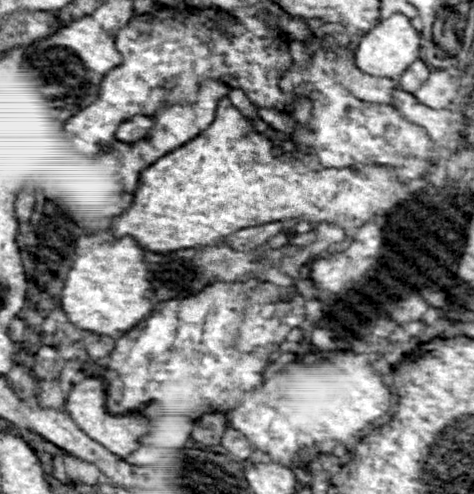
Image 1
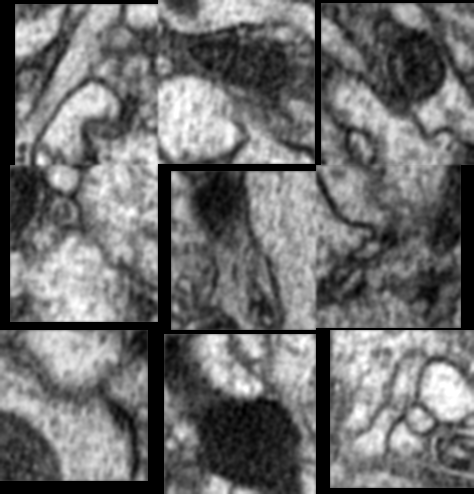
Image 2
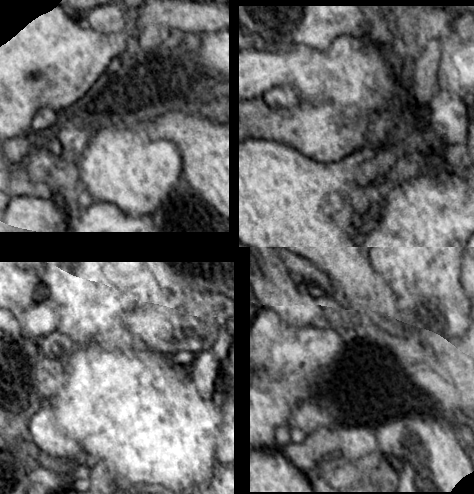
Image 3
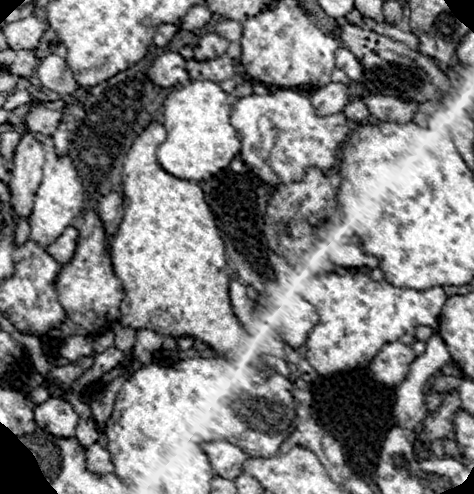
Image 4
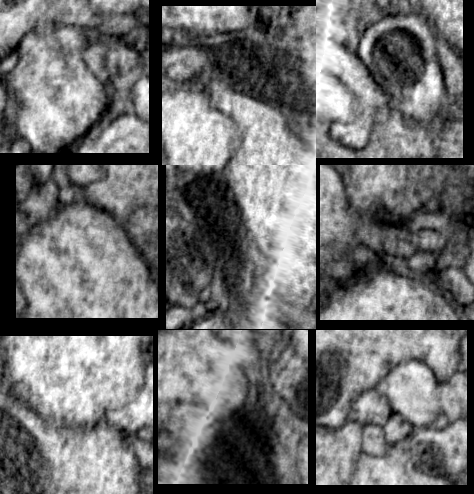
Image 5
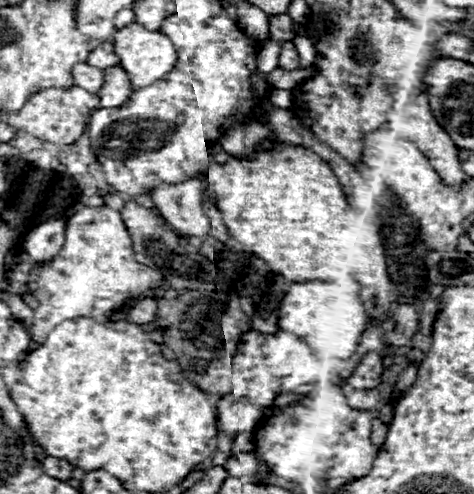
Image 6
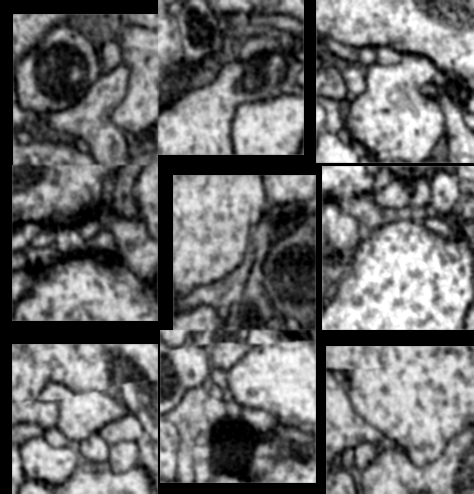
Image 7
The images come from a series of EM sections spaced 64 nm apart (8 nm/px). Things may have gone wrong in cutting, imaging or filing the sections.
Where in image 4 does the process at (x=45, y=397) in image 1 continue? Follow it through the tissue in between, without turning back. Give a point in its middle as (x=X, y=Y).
(x=232, y=31)

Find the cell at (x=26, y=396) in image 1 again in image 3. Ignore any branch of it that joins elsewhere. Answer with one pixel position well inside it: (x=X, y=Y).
(x=15, y=149)

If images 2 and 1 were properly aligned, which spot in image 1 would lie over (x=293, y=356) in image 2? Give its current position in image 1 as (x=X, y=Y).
(x=340, y=196)

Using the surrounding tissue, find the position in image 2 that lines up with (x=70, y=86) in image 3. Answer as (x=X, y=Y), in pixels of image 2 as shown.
(x=193, y=21)

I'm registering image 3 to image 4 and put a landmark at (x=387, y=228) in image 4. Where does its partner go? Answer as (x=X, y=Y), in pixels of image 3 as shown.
(x=172, y=396)

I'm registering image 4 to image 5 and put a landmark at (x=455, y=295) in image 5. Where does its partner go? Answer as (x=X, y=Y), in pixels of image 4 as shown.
(x=95, y=429)

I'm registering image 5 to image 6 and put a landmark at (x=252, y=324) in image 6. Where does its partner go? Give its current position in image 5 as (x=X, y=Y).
(x=171, y=199)

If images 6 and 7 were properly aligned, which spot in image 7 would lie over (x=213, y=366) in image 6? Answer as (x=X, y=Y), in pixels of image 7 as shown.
(x=331, y=246)

